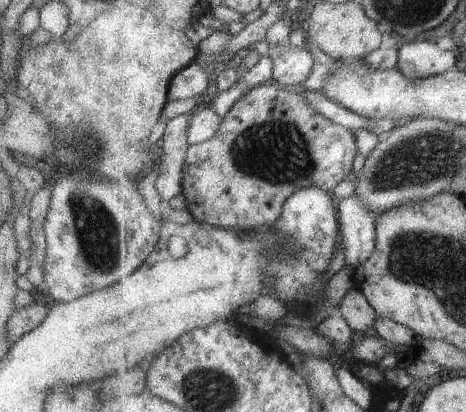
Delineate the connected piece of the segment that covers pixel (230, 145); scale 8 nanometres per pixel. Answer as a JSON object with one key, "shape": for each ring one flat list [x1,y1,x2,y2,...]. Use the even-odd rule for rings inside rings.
{"shape":[[274,81,252,88,231,107,211,138,190,144,183,169,182,193,194,220,213,227,236,229,244,234,253,229,272,228,293,194,308,187,331,192,352,173,352,163,359,153,355,131,315,113,301,99,302,94]]}

